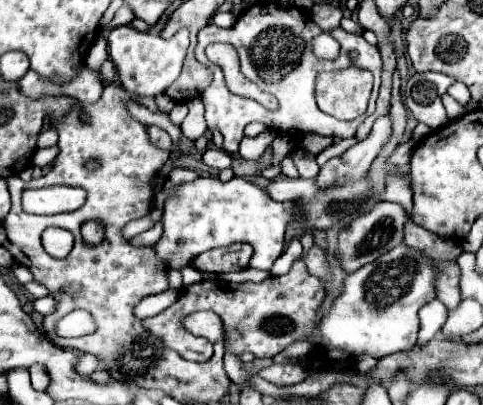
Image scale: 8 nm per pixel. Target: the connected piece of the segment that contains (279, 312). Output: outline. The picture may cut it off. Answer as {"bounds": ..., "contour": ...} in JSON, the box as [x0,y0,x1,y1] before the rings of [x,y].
{"bounds":[143,259,325,363],"contour":[[[297,259],[287,275],[281,277],[267,277],[263,283],[227,283],[227,281],[201,281],[183,289],[181,297],[163,313],[145,319],[143,325],[151,333],[155,333],[169,349],[175,349],[183,359],[203,363],[213,355],[213,345],[203,337],[191,335],[183,325],[181,319],[193,311],[209,309],[223,317],[231,351],[253,353],[255,357],[273,357],[283,351],[289,343],[309,339],[317,331],[319,315],[317,309],[321,307],[325,297],[325,289],[321,281],[307,273],[307,267],[301,259]]]}

